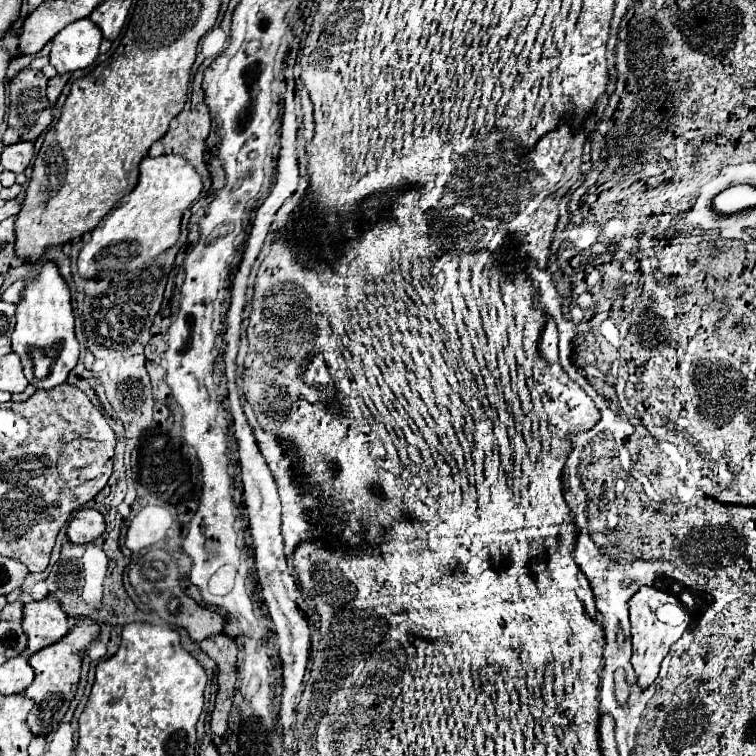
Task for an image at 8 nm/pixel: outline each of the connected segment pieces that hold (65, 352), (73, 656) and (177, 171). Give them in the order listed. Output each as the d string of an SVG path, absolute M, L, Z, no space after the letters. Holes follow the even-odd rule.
M50 260L44 262L38 274L34 276L34 280L26 280L24 298L18 304L16 320L18 322L12 334L12 350L22 358L22 366L24 366L24 374L28 382L44 390L64 384L68 380L70 370L78 362L78 340L74 336L74 314L72 314L72 304L70 304L70 290L54 262ZM34 352L40 352L52 360L50 374L44 380L34 378L34 360L32 360Z
M78 618L76 628L70 630L60 642L48 646L46 650L40 650L28 658L28 662L36 674L34 682L24 690L24 694L36 702L28 714L28 728L30 728L32 736L46 736L62 722L62 718L78 690L82 658L84 658L90 642L96 640L98 632L100 632L100 628L92 618Z
M146 156L140 162L140 182L96 226L78 256L78 272L88 280L104 280L114 274L136 270L176 244L184 210L200 196L202 178L182 156Z

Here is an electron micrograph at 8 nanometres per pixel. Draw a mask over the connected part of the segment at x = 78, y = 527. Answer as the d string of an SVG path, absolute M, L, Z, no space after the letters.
M82 508L68 526L68 538L74 544L90 544L102 532L104 532L104 516L92 508Z

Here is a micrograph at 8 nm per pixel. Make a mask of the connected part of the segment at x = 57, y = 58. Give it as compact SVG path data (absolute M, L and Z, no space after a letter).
M82 18L72 22L52 40L50 64L58 70L58 74L84 70L98 58L100 42L102 32L92 20Z

